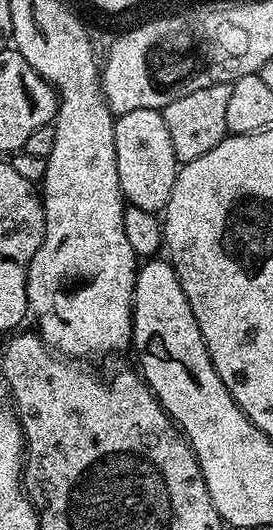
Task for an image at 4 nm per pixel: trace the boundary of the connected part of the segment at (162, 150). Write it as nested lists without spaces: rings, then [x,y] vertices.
[[[148,108],[127,110],[127,114],[114,119],[113,125],[115,126],[115,166],[119,166],[119,186],[121,193],[125,195],[126,205],[148,212],[164,213],[171,198],[171,190],[175,190],[175,178],[179,167],[175,146],[171,146],[171,133],[167,130],[167,122],[163,122],[158,109]]]

